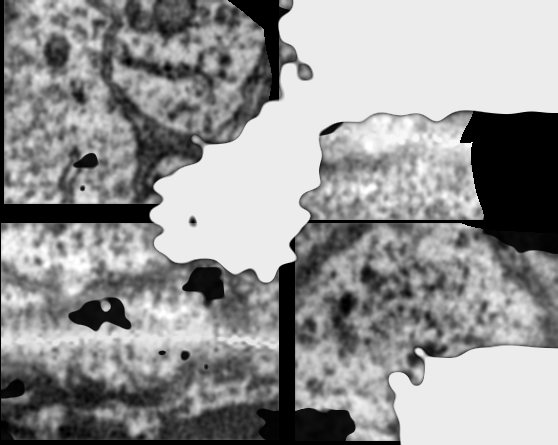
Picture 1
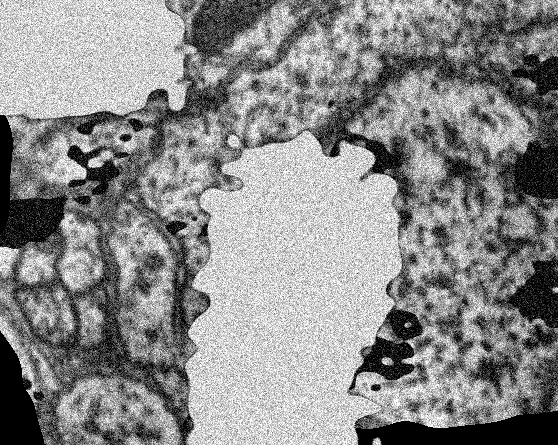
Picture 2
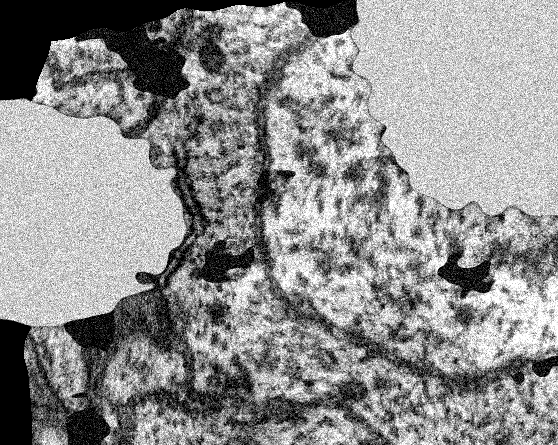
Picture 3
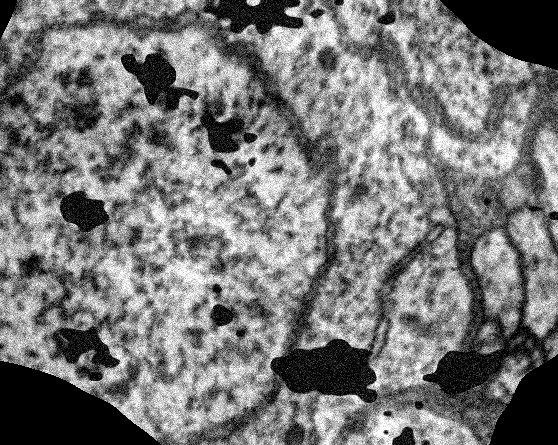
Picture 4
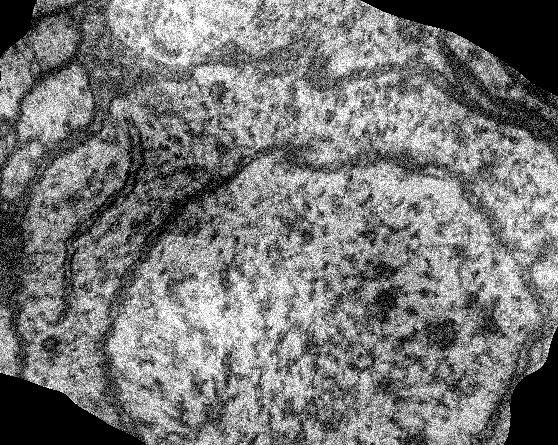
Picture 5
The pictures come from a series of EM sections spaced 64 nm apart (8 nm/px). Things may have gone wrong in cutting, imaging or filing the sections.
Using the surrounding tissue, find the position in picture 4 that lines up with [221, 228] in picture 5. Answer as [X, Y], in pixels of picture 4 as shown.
[281, 240]

